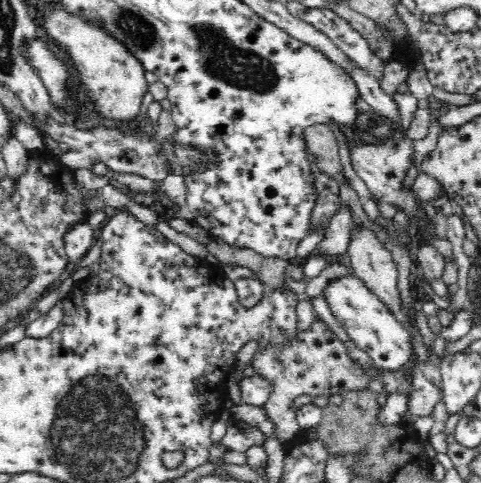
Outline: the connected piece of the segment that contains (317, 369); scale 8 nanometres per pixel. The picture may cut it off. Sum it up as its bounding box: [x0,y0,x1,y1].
[251,321,368,441]

